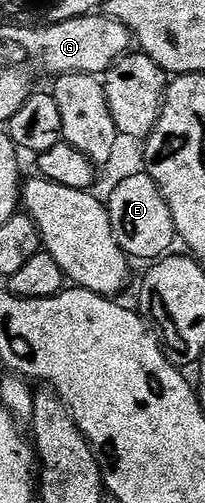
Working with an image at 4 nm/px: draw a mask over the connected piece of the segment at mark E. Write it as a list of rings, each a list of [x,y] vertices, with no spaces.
[[[145,173],[125,176],[112,189],[111,200],[108,198],[105,206],[109,213],[113,237],[117,237],[117,245],[121,245],[121,249],[132,260],[158,261],[177,243],[173,213],[169,213],[169,205],[165,205],[161,189],[157,189],[157,185]]]

